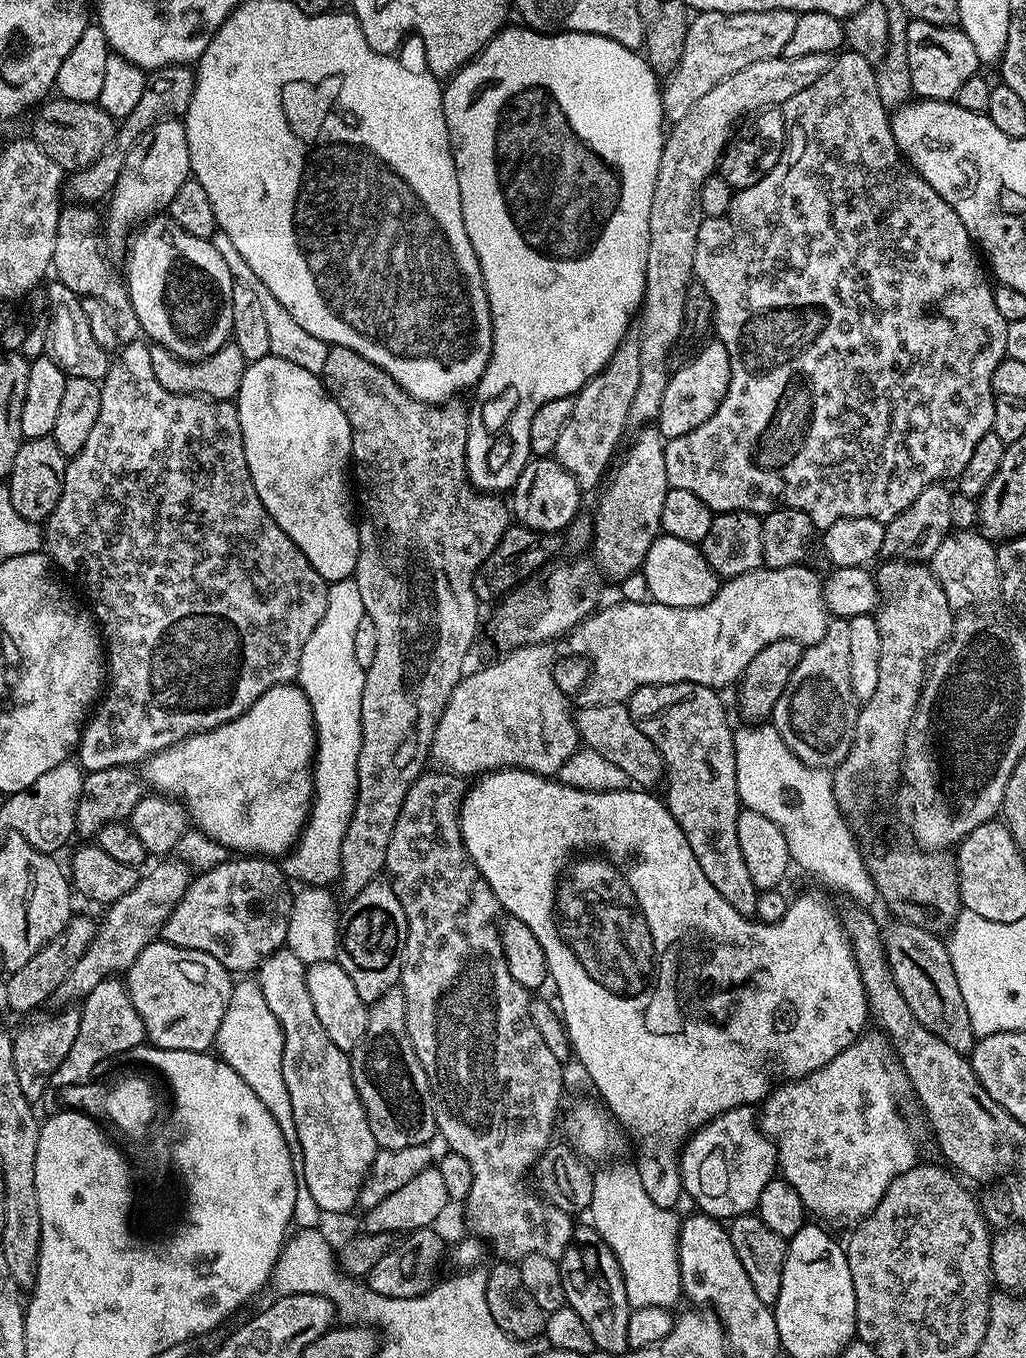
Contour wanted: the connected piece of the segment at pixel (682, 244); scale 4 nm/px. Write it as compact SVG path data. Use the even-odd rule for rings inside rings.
M781 54L774 58L766 58L762 62L750 62L750 66L742 66L742 70L738 70L738 74L730 74L730 78L718 82L718 86L714 86L714 90L710 90L710 94L705 94L703 98L698 98L694 110L690 110L690 114L686 114L686 118L675 121L675 123L671 125L672 132L670 128L670 131L665 135L662 162L658 166L658 182L654 186L654 202L650 202L650 246L648 247L648 257L646 258L646 286L644 287L644 302L638 313L638 328L640 324L640 333L638 333L638 339L640 341L640 353L638 354L638 390L634 390L634 400L630 402L630 412L628 414L629 425L635 426L635 424L644 424L640 426L648 426L651 425L648 424L651 420L653 423L660 419L662 396L666 394L666 386L668 385L668 377L670 375L668 359L672 356L672 348L674 352L674 349L680 343L682 314L686 314L686 290L694 283L694 246L698 246L698 230L700 229L701 222L706 219L702 206L700 205L700 195L702 194L704 183L717 171L718 165L725 154L725 149L728 148L734 133L737 131L738 125L741 123L740 116L749 115L748 117L751 117L755 113L763 112L765 108L775 108L784 105L790 98L794 98L794 94L798 94L798 90L806 90L806 86L810 86L810 82L817 80L818 77L828 69L829 63L829 54L807 55L806 58L790 58L789 60Z

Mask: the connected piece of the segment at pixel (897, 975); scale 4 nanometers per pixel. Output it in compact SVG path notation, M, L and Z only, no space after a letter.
M896 922L893 925L882 936L884 953L888 956L894 982L898 990L902 990L902 998L906 998L906 1006L910 1006L916 1021L942 1038L950 1050L960 1056L968 1056L976 1047L978 1037L974 1026L970 1026L970 1014L966 1010L962 990L958 990L958 978L954 974L947 943L939 935L913 924Z

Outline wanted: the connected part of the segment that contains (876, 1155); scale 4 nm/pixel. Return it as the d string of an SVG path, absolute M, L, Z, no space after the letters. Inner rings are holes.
M859 1043L849 1044L829 1064L822 1066L817 1072L811 1072L809 1076L804 1076L801 1080L784 1082L773 1088L763 1101L764 1118L762 1114L760 1120L761 1131L775 1143L779 1175L787 1184L794 1186L794 1190L798 1190L798 1198L802 1198L805 1209L811 1215L813 1212L816 1216L838 1217L844 1220L852 1220L851 1222L859 1221L861 1218L868 1216L880 1201L884 1191L888 1189L893 1177L899 1176L900 1173L910 1170L914 1166L914 1160L908 1153L908 1134L904 1130L903 1122L896 1117L896 1108L892 1105L892 1096L888 1093L883 1078L876 1073L875 1066L864 1061L864 1052L860 1047Z

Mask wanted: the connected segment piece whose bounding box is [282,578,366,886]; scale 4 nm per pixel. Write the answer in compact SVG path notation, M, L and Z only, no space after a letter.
M355 579L329 583L326 614L322 614L322 622L314 626L314 634L310 634L306 646L302 646L298 686L306 694L312 706L312 716L316 719L318 763L314 768L314 801L309 820L295 850L283 857L282 867L289 881L301 880L299 883L304 886L332 886L340 878L342 844L352 821L358 794L358 754L362 750L362 690L366 670L358 666L354 658L354 633L364 616L362 593Z

